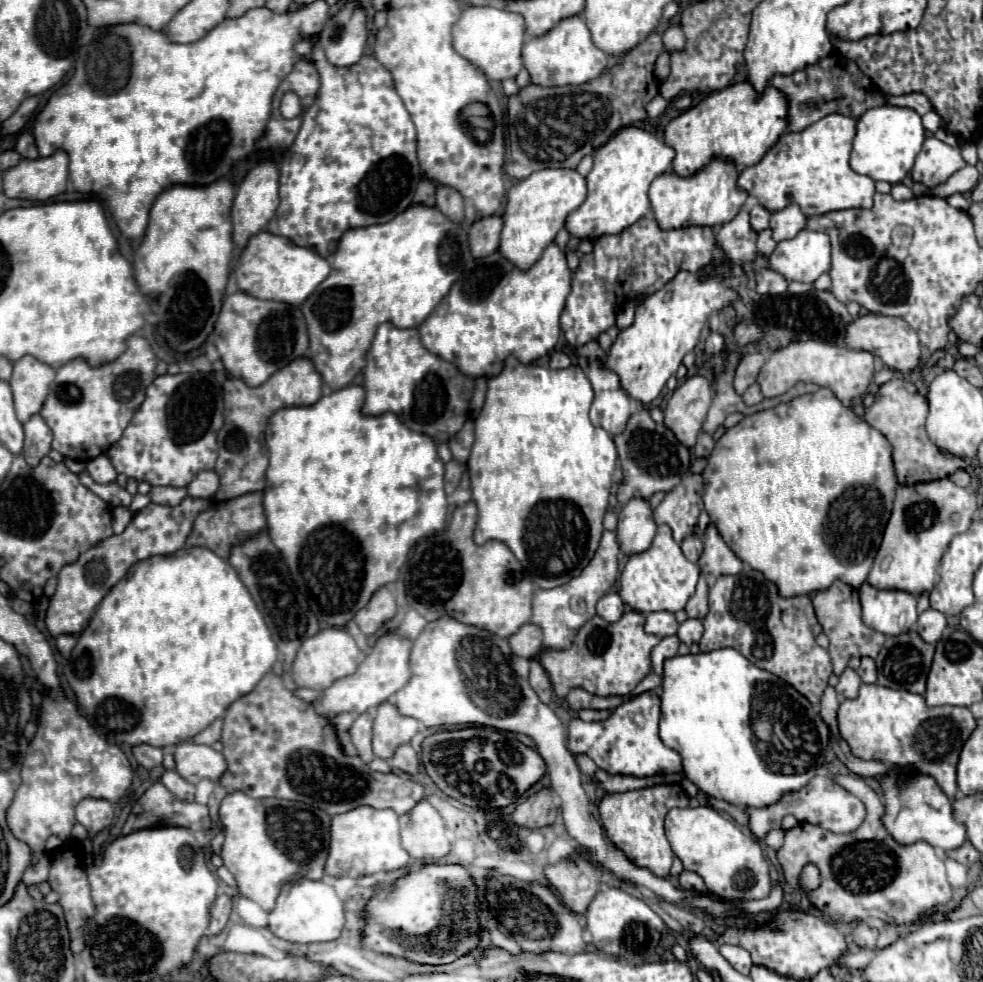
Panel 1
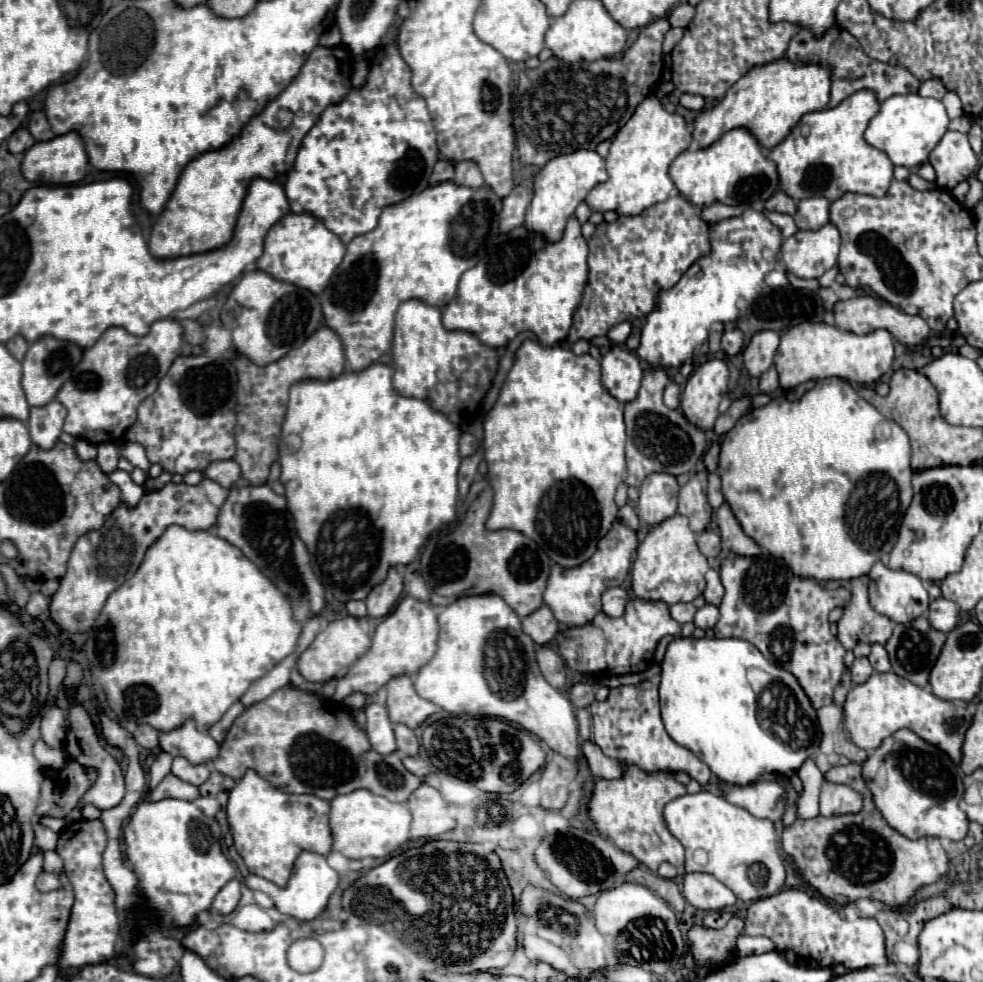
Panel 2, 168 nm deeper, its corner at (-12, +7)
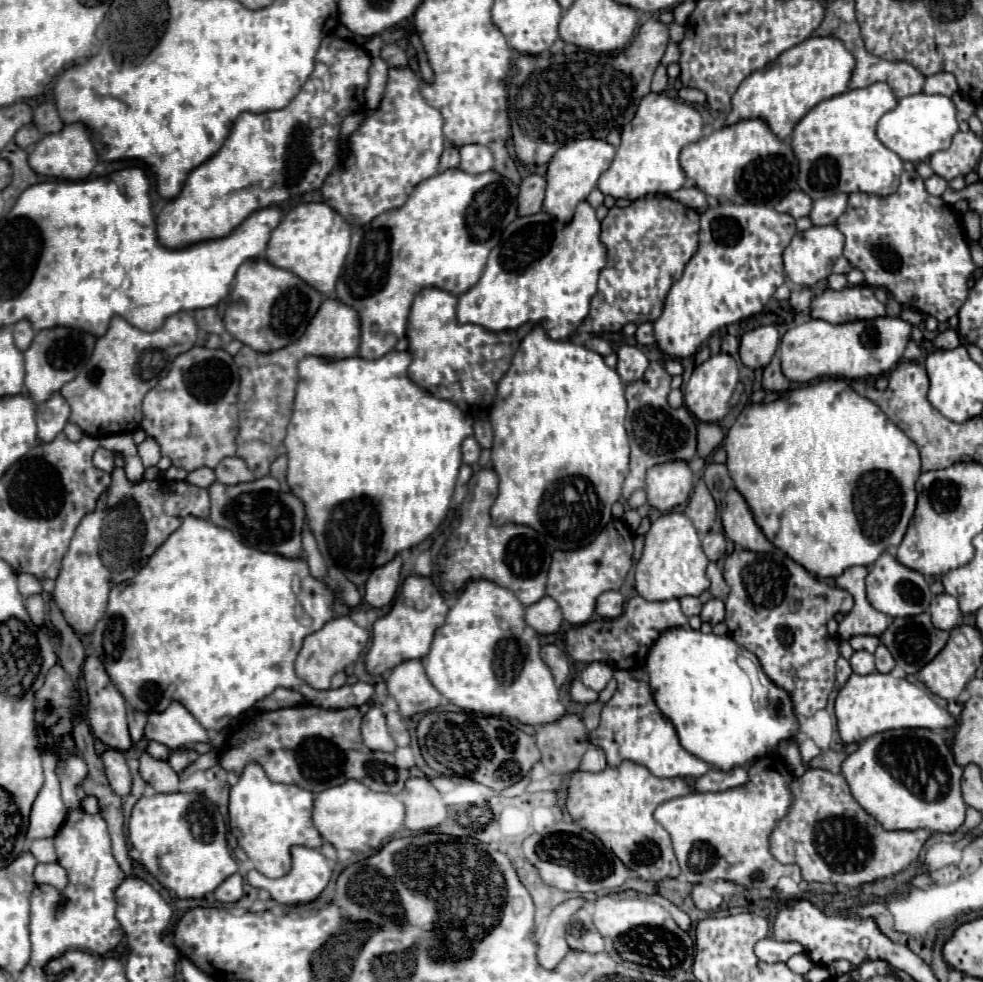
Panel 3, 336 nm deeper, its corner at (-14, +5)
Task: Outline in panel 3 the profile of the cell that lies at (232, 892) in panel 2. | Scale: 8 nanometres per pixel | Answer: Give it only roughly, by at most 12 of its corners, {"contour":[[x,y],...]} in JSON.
{"contour":[[236,872],[216,890],[218,902],[238,902],[244,880]]}

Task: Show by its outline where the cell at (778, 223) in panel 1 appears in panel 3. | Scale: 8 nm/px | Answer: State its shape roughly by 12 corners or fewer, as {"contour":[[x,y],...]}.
{"contour":[[844,192],[816,200],[814,226],[834,224],[846,210]]}

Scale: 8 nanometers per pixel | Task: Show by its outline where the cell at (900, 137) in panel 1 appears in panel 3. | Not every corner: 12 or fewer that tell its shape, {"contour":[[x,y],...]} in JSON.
{"contour":[[914,94],[878,122],[880,142],[924,162],[958,132],[950,96]]}

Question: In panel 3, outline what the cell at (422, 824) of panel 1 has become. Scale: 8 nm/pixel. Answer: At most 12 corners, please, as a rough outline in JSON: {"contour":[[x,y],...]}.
{"contour":[[424,776],[400,792],[404,824],[428,832],[446,820],[440,792]]}

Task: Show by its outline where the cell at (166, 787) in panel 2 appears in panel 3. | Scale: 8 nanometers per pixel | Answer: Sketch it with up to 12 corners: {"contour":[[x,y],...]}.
{"contour":[[148,752],[140,776],[158,792],[176,792],[178,774]]}

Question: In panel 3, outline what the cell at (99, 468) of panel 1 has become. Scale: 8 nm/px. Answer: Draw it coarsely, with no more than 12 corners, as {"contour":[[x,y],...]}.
{"contour":[[106,448],[94,452],[94,466],[110,474],[114,454]]}

